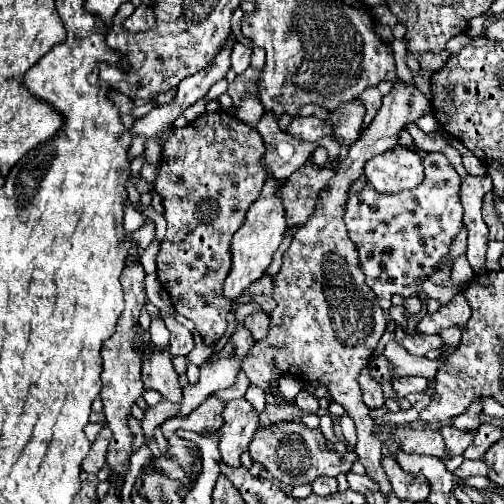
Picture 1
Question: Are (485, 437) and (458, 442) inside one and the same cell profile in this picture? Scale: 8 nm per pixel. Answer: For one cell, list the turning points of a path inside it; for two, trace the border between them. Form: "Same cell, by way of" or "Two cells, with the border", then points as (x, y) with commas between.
Two cells, with the border (462, 455), (465, 452), (465, 449), (469, 447), (470, 442), (473, 441), (474, 432)

